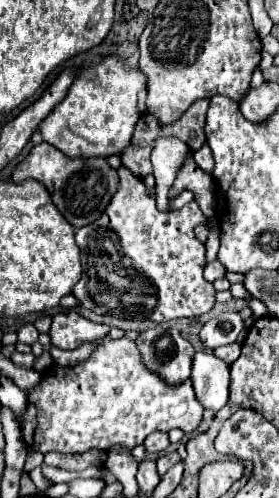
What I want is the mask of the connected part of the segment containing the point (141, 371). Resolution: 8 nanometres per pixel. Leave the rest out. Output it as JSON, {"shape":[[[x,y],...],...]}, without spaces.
{"shape":[[[105,335],[95,343],[99,345],[85,361],[79,361],[75,365],[53,365],[47,375],[41,377],[39,385],[35,385],[27,393],[27,407],[21,415],[21,437],[27,445],[33,445],[29,451],[39,451],[43,455],[49,451],[85,453],[89,449],[109,451],[115,445],[133,449],[155,431],[169,433],[171,429],[181,429],[183,433],[193,433],[199,427],[205,409],[193,393],[191,381],[169,385],[167,381],[157,377],[157,373],[143,365],[135,341],[127,337],[109,339]]]}

